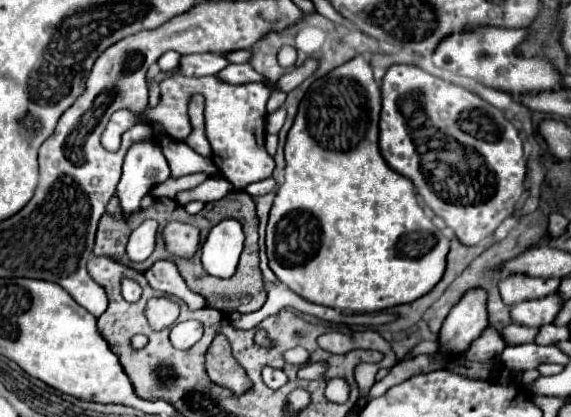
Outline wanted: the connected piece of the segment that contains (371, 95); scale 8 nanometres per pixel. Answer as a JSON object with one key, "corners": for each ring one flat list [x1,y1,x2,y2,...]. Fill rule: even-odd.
{"corners":[[356,56,350,62,338,66,324,78,316,80,306,96,300,102,296,120,288,132,284,156,286,156,286,180,280,186,280,190,274,196,274,204,270,210,268,226,266,226,266,248,268,248,268,266,276,274,280,282,284,282,292,292,302,296,308,302,336,308,336,310,348,310,354,314,372,314,386,308,400,306,404,302,414,302,422,298,422,294,428,294,438,280,444,274,446,268,446,254,450,248,452,238,458,238,452,228,446,226,446,222,434,214,434,210,424,202,424,198,418,194,416,186,394,172,382,158,378,148,378,116,380,116,380,86,372,78,372,66,364,56]]}

